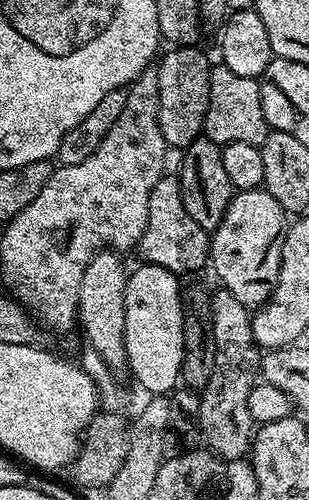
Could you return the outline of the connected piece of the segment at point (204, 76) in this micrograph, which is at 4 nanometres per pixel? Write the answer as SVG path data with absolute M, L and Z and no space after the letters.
M176 46L168 50L172 52L165 51L155 65L158 74L158 122L162 126L164 143L169 149L187 148L195 140L201 139L204 131L210 94L210 63L200 50L196 46Z

